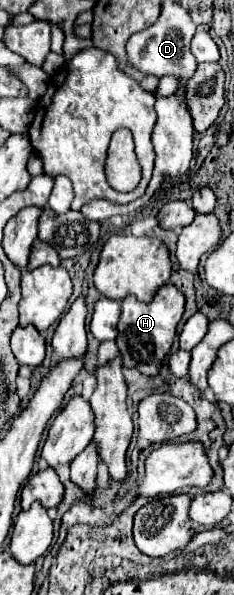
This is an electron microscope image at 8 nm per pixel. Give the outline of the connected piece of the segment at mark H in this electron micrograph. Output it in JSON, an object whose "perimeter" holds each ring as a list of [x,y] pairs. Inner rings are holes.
{"perimeter":[[[172,283],[162,285],[154,293],[150,303],[138,301],[134,295],[128,295],[122,301],[122,315],[118,321],[118,337],[116,337],[116,345],[120,349],[124,367],[136,367],[144,375],[156,375],[172,347],[176,325],[182,319],[182,315],[184,315],[184,295]]]}

